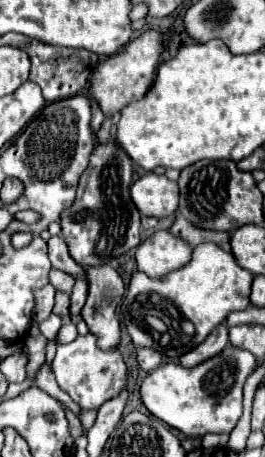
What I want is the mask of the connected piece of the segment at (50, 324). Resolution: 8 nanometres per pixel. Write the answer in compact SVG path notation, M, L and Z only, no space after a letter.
M54 313L40 324L40 332L42 332L42 336L44 338L48 338L48 340L52 340L56 334L58 334L58 330L60 330L60 326L62 326L62 322L60 322L60 317L56 316Z

